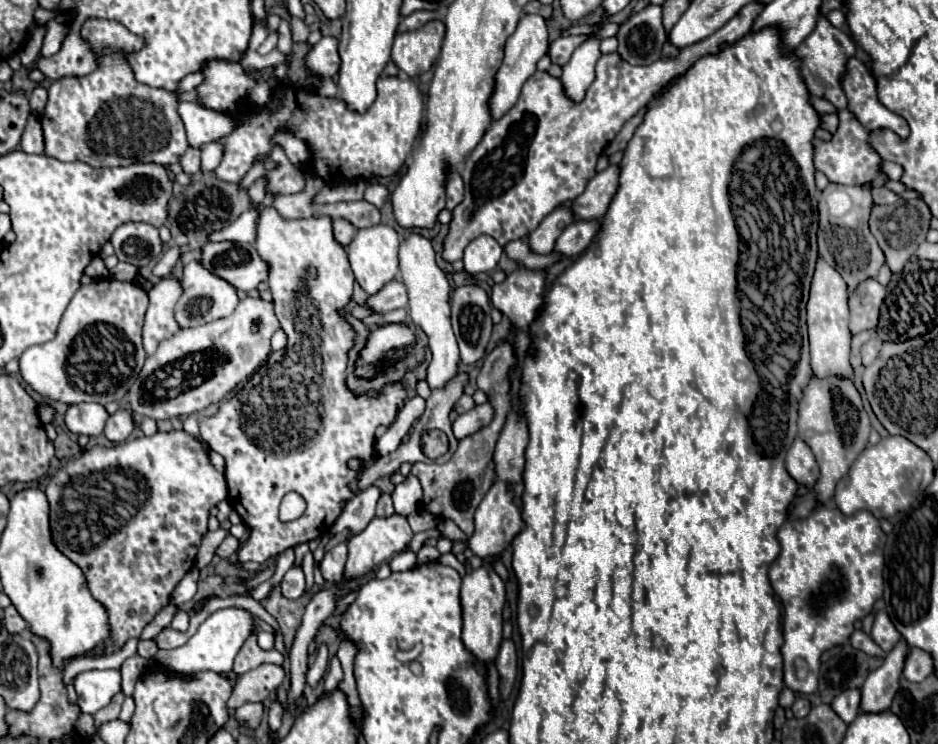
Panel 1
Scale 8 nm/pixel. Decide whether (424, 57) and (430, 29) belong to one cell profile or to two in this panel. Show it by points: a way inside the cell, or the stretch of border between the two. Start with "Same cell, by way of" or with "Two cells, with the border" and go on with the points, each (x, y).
Same cell, by way of (423, 57), (416, 41)

